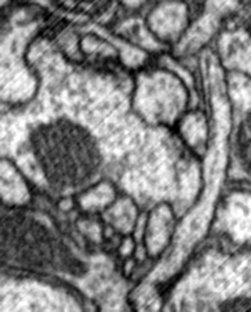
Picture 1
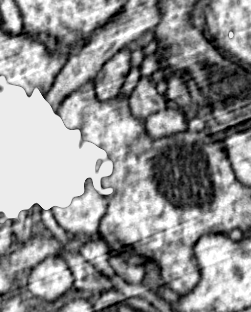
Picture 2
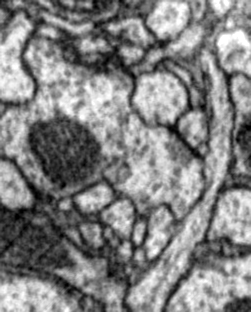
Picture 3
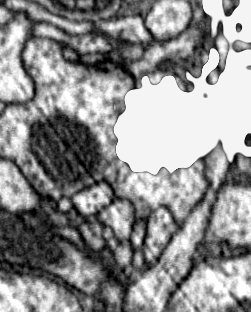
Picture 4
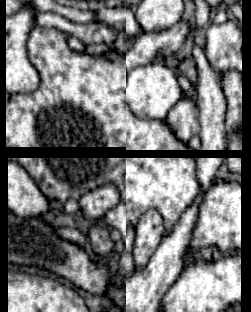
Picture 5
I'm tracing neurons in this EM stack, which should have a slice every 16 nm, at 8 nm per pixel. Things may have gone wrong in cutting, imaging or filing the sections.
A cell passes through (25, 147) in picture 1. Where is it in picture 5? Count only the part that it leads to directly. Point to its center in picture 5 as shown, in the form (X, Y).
(85, 119)

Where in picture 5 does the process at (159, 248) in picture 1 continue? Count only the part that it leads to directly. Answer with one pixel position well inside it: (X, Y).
(150, 228)

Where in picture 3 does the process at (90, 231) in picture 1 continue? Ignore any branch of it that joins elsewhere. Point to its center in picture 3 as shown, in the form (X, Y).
(92, 231)

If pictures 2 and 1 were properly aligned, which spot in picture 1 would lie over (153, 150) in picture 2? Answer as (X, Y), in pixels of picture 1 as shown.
(100, 169)

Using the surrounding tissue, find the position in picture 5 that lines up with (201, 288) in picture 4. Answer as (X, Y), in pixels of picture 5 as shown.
(191, 290)

